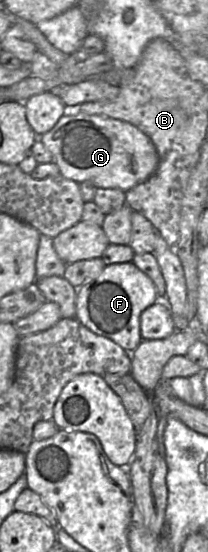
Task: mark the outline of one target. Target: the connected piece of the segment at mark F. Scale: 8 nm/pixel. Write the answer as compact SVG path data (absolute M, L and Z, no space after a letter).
M131 262L106 265L102 272L78 288L76 317L94 333L116 342L127 352L132 353L142 342L140 316L142 312L159 300L153 281Z

